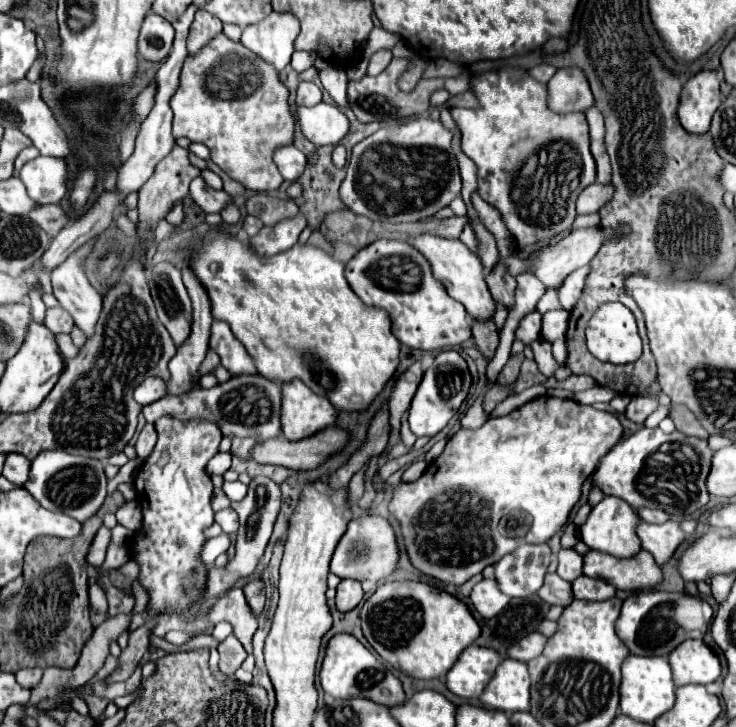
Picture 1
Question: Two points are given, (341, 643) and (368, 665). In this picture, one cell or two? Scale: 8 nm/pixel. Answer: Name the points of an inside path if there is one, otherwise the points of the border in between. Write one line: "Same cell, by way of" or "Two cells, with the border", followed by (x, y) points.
Same cell, by way of (355, 651)

